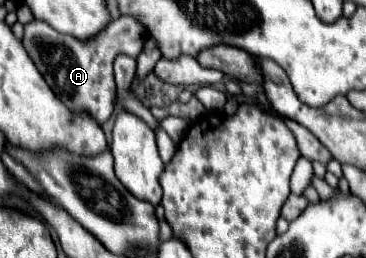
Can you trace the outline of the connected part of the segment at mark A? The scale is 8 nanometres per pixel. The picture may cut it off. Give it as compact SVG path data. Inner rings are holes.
M121 16L113 20L99 38L93 40L77 40L67 34L59 34L49 24L41 20L33 20L25 26L23 46L31 60L35 62L37 70L43 74L49 88L59 96L59 100L73 112L73 114L89 114L97 122L107 122L115 110L117 88L113 80L113 60L119 54L127 52L141 52L147 34L143 24L137 18Z

